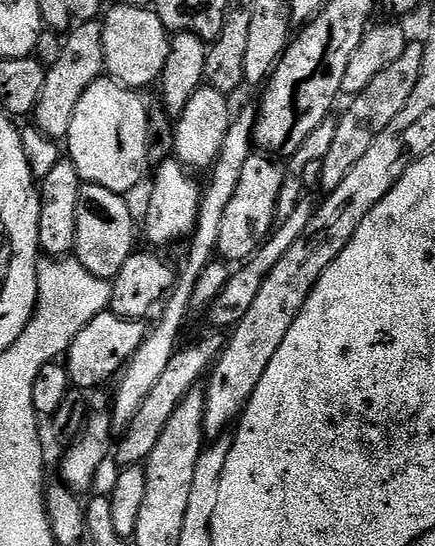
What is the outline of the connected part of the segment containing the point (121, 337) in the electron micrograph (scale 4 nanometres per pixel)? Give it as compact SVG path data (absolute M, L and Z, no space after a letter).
M109 311L96 315L96 319L92 319L92 323L88 323L88 327L84 327L80 335L72 339L66 352L64 364L71 386L91 391L90 389L98 389L121 374L131 355L142 345L148 332L146 324L145 320L129 321Z

